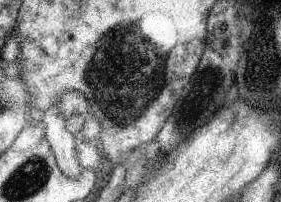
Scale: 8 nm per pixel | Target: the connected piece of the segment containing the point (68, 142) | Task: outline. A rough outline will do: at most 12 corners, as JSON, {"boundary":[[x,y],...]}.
{"boundary":[[58,103],[45,110],[45,135],[61,171],[84,174],[76,158],[75,134],[66,130]]}

